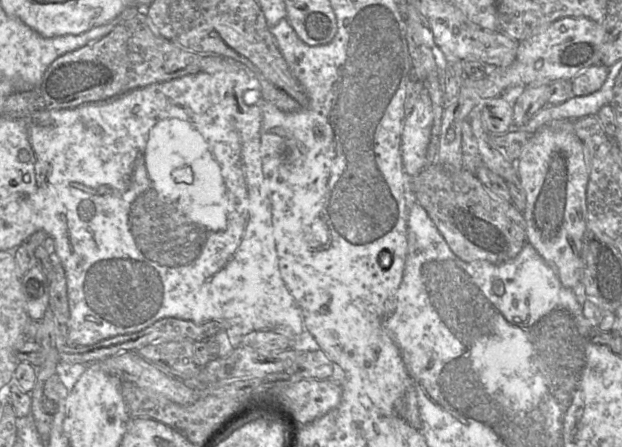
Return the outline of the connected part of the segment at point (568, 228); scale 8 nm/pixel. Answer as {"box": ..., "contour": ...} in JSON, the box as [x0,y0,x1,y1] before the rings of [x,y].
{"box":[516,126,588,289],"contour":[[[544,126],[523,148],[516,162],[516,173],[526,193],[526,207],[522,215],[526,223],[527,243],[553,268],[565,288],[574,289],[581,280],[582,237],[587,228],[588,152],[574,132],[555,131]]]}

